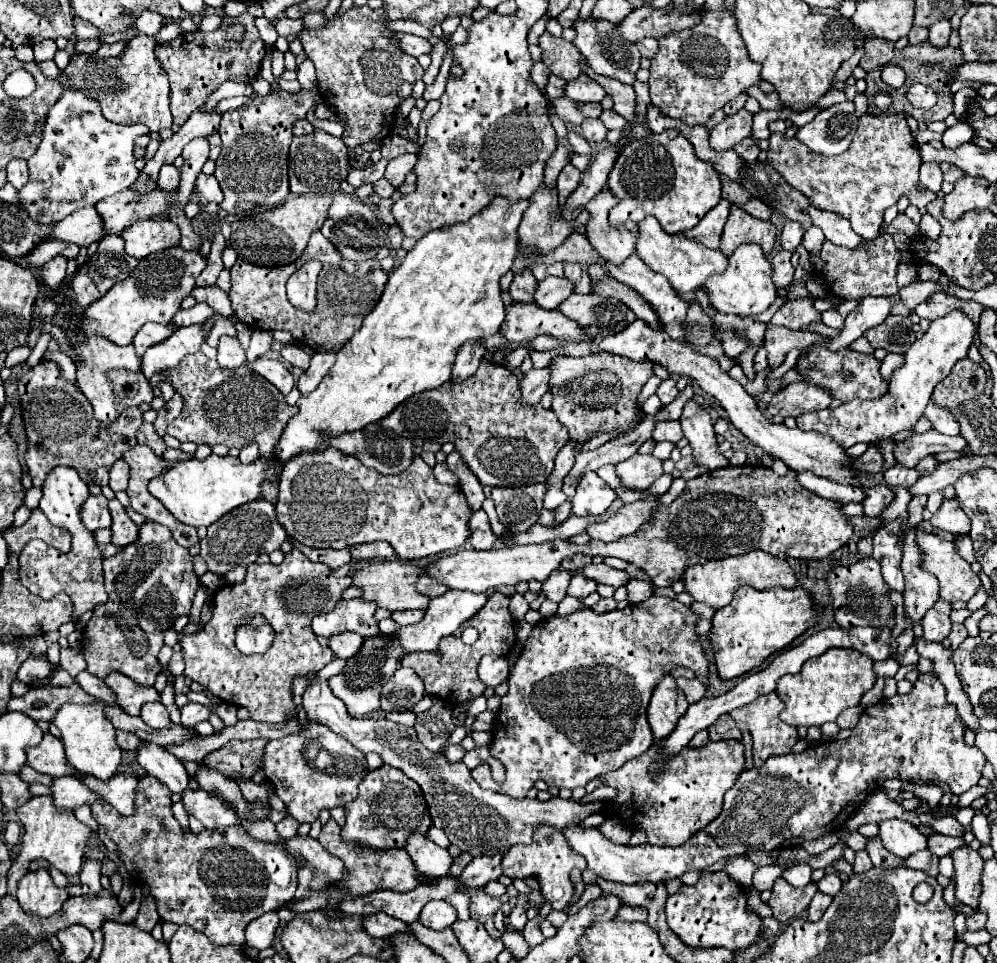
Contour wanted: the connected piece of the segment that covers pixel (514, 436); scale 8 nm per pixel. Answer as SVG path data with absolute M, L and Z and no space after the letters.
M482 360L474 376L462 382L446 382L442 388L426 390L408 398L380 424L384 428L394 430L400 436L410 438L414 446L424 446L426 442L452 442L456 450L462 454L464 462L470 466L470 470L478 476L482 486L516 488L546 482L554 468L554 458L558 450L570 440L570 436L568 430L560 426L560 420L556 418L556 414L552 414L552 410L544 410L540 404L524 406L520 402L520 388L516 382L516 376L506 366Z

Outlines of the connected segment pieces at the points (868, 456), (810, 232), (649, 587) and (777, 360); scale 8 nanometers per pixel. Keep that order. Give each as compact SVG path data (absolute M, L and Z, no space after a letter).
M870 446L860 460L854 460L854 470L864 470L870 474L880 472L882 466L884 466L884 458L882 458L878 446Z
M810 226L810 228L804 232L802 246L804 246L810 254L814 254L814 252L820 252L822 244L824 244L824 234L822 234L822 230L816 228L816 226Z
M630 580L626 584L628 588L628 602L630 604L636 604L636 602L642 602L646 598L650 598L654 594L654 584L650 582L640 582L640 580Z
M766 326L766 334L764 334L764 346L768 350L768 362L770 368L778 368L784 362L784 356L792 350L792 348L808 348L812 342L820 344L826 336L820 334L810 334L810 332L794 332L790 328L782 328L782 326Z

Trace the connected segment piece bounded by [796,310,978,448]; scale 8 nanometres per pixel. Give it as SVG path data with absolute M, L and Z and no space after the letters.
M950 312L942 320L930 322L930 328L906 352L906 364L890 376L888 392L878 400L850 400L836 408L818 410L816 414L802 414L796 418L800 430L816 430L818 434L832 436L842 446L850 448L858 442L876 444L892 438L896 432L912 430L940 380L944 380L952 366L968 354L978 326L962 312Z

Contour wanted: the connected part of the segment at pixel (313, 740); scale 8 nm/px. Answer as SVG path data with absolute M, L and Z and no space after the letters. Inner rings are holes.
M310 724L310 728L296 736L270 740L264 752L266 780L286 804L288 814L298 822L314 822L322 808L334 808L352 802L366 772L368 768L364 754L322 724Z

